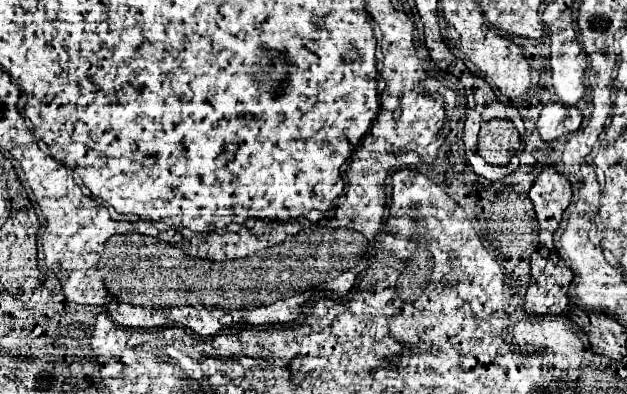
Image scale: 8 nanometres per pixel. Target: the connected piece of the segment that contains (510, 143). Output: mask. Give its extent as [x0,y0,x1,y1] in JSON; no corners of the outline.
[464,86,522,180]

